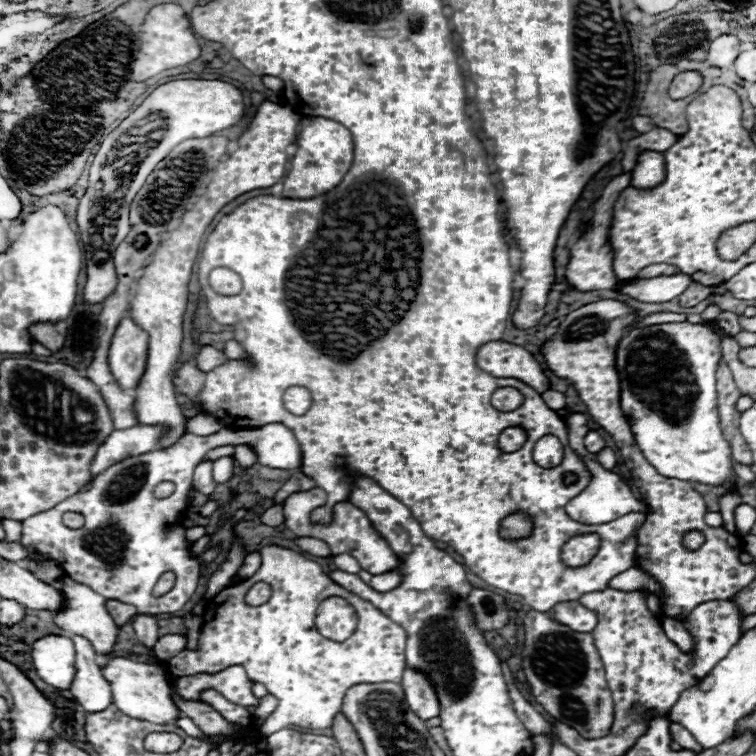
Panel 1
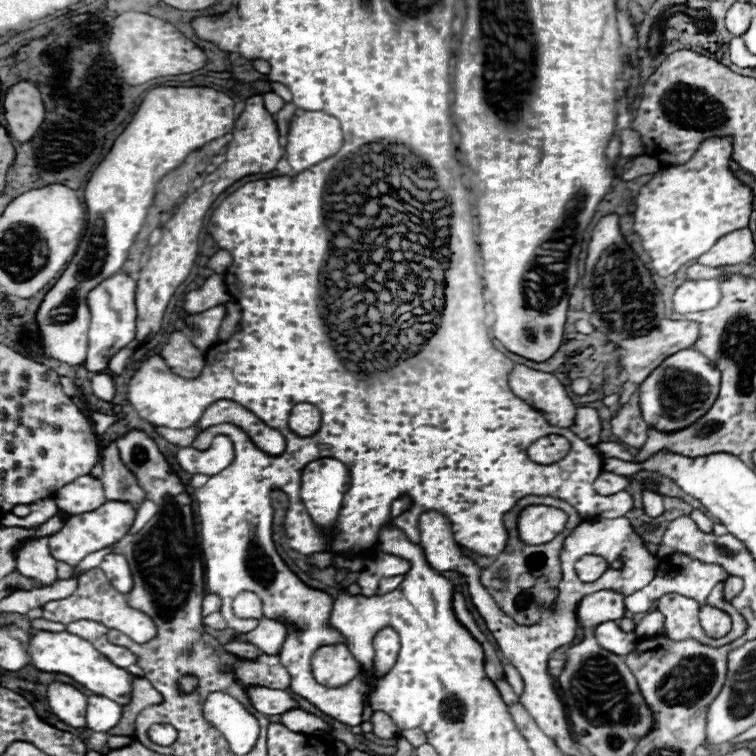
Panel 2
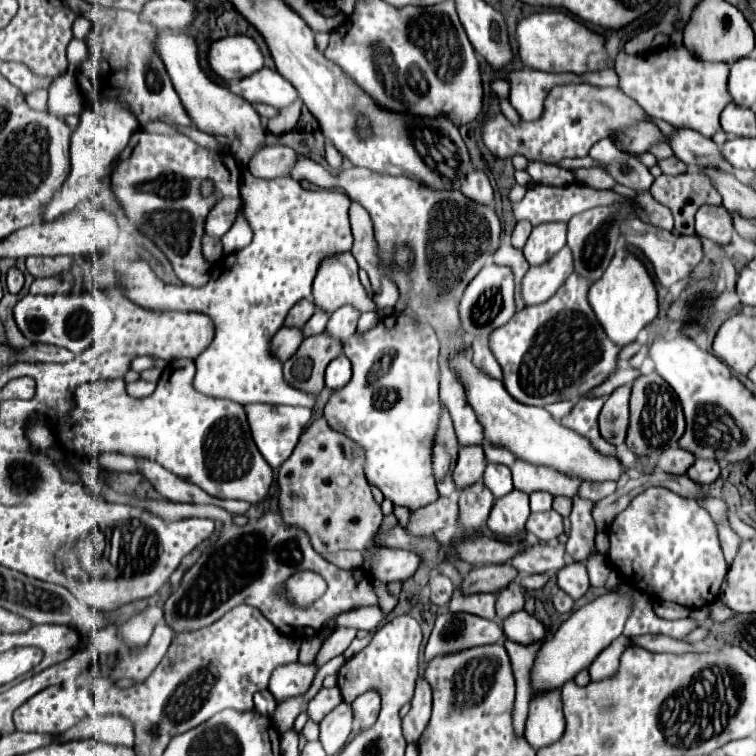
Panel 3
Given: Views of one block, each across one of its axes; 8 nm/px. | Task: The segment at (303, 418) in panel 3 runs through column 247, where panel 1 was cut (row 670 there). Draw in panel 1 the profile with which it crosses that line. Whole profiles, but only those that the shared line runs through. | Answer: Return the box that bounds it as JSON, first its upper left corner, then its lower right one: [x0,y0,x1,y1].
[402,668,440,720]

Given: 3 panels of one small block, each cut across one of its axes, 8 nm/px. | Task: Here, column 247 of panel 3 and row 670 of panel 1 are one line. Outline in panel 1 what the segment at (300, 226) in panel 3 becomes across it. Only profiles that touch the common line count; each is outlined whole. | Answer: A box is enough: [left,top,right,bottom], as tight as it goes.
[170,546,406,736]

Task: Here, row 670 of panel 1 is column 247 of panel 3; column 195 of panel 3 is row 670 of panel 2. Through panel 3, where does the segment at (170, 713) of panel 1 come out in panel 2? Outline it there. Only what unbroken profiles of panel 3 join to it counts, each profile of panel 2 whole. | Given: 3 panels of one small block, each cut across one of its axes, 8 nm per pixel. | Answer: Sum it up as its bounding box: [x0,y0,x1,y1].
[28,630,132,706]

